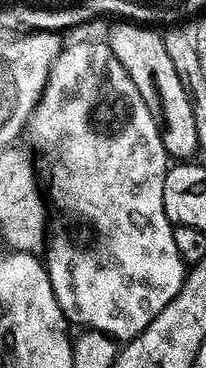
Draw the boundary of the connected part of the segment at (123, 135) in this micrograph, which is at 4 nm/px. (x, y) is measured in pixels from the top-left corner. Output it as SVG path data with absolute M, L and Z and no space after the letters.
M105 40L78 41L75 45L67 44L52 63L46 85L39 95L39 101L27 120L24 137L25 140L30 140L50 160L51 202L49 201L49 204L52 209L52 204L54 204L54 209L58 214L55 217L53 214L52 217L52 228L49 230L48 244L45 246L47 249L44 264L46 273L50 276L52 291L60 303L62 313L66 316L67 322L79 321L82 327L96 329L116 339L134 337L140 331L144 331L144 327L148 327L148 323L152 323L152 319L156 319L156 315L160 315L160 311L164 311L164 307L168 307L168 303L172 303L174 296L182 290L182 283L188 272L180 251L176 247L174 226L170 224L168 215L164 215L164 207L162 206L168 158L162 142L160 122L154 110L144 103L140 91L136 91L136 83L132 83L132 79L128 79L128 71L124 71L124 67L120 67L120 59L116 59L116 55L112 55L109 44Z

